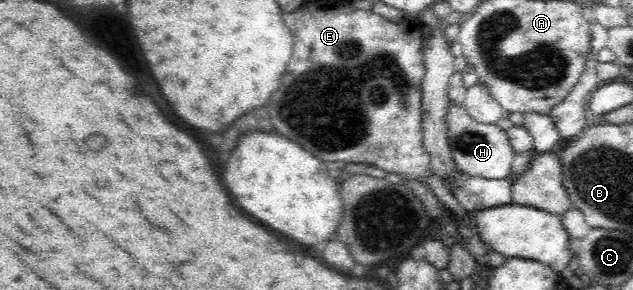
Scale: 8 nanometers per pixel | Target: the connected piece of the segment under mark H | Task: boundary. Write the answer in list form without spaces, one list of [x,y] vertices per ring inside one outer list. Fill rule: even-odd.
[[[452,103],[448,111],[446,121],[449,127],[449,145],[458,170],[471,177],[509,179],[515,152],[508,133],[503,132],[496,124],[483,124],[473,120],[467,114],[465,105],[459,106]]]

